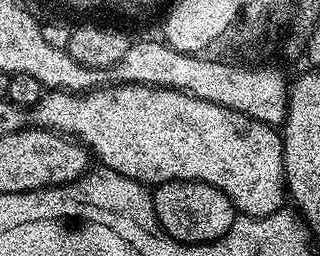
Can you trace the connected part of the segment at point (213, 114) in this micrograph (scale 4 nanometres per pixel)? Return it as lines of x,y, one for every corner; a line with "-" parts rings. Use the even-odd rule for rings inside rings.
144,83
103,86
82,93
48,90
35,103
34,126
78,141
94,158
96,155
103,162
100,164
106,170
116,171
144,185
168,183
174,179
196,179
198,183
213,185
229,197
236,212
243,217
260,219
284,206
283,136
272,124
199,99
186,91
146,87

